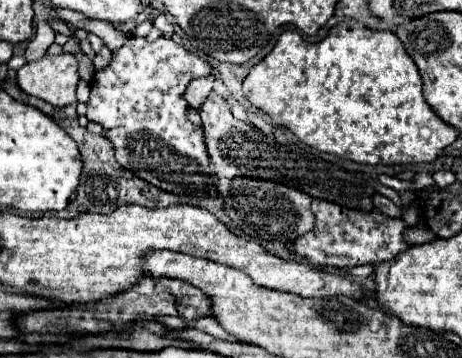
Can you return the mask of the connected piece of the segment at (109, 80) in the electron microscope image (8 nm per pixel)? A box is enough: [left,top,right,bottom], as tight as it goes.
[86,37,218,197]

